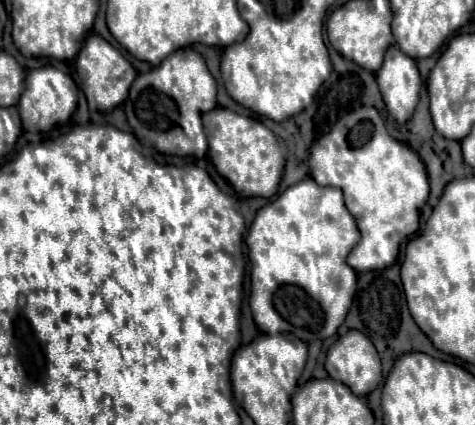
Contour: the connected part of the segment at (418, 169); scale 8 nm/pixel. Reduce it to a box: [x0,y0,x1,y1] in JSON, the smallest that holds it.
[308,107,430,273]

